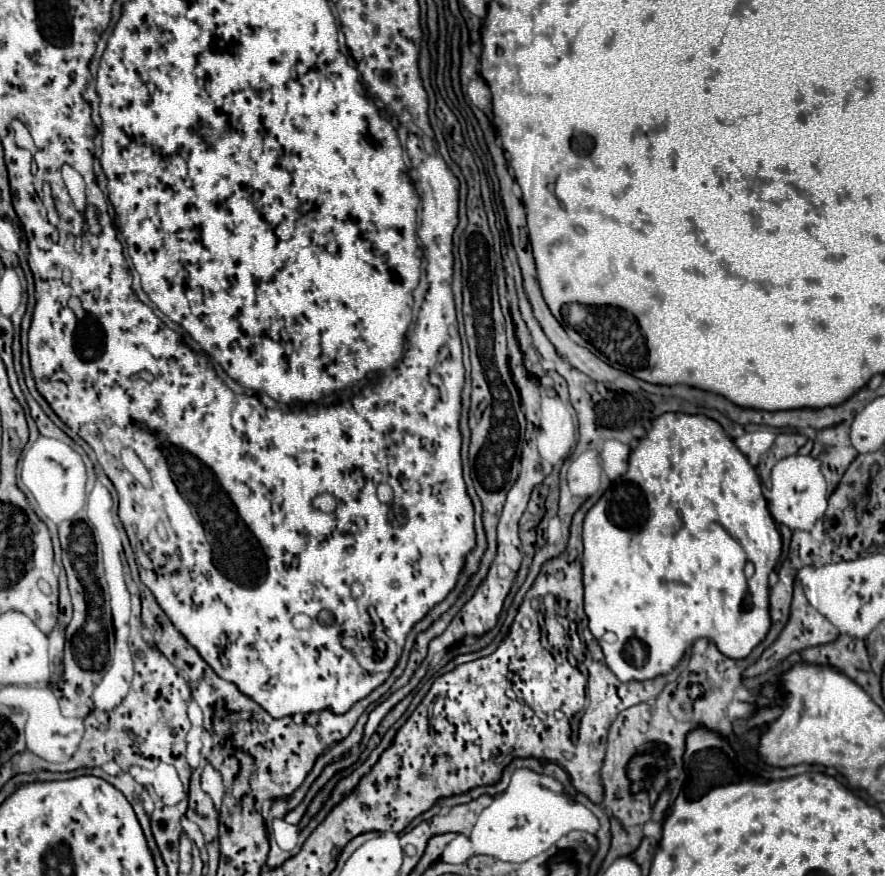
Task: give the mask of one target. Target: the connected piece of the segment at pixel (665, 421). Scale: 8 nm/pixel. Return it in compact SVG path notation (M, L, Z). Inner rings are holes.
M665 413L659 419L655 419L651 431L641 439L641 445L637 445L631 451L627 473L621 477L621 481L615 481L586 513L583 521L583 546L584 611L589 619L589 631L599 641L607 667L623 683L649 681L659 675L671 673L677 667L677 663L681 661L681 657L685 655L685 651L697 639L713 641L717 645L717 649L729 659L745 659L767 637L767 631L771 627L769 573L773 571L773 567L781 555L781 535L769 513L767 501L761 493L761 481L757 477L757 471L749 465L747 457L735 447L735 443L725 435L723 427L705 415ZM747 561L751 561L755 565L755 575L751 579L747 579L743 573ZM605 631L615 631L617 641L615 643L601 641Z

